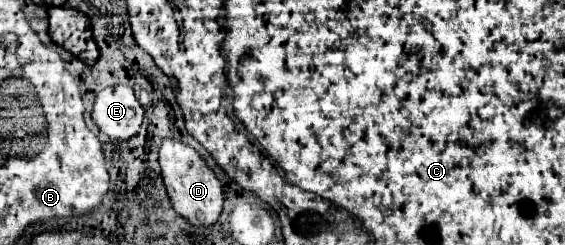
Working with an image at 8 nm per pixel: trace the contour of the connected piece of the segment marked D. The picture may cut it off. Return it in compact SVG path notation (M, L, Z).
M166 138L160 146L160 166L162 166L162 178L168 190L168 196L172 200L174 210L188 220L188 224L196 226L196 228L212 228L218 222L218 216L222 212L222 184L216 178L216 174L212 174L212 170L206 166L206 162L200 158L200 154L174 140L174 138Z

